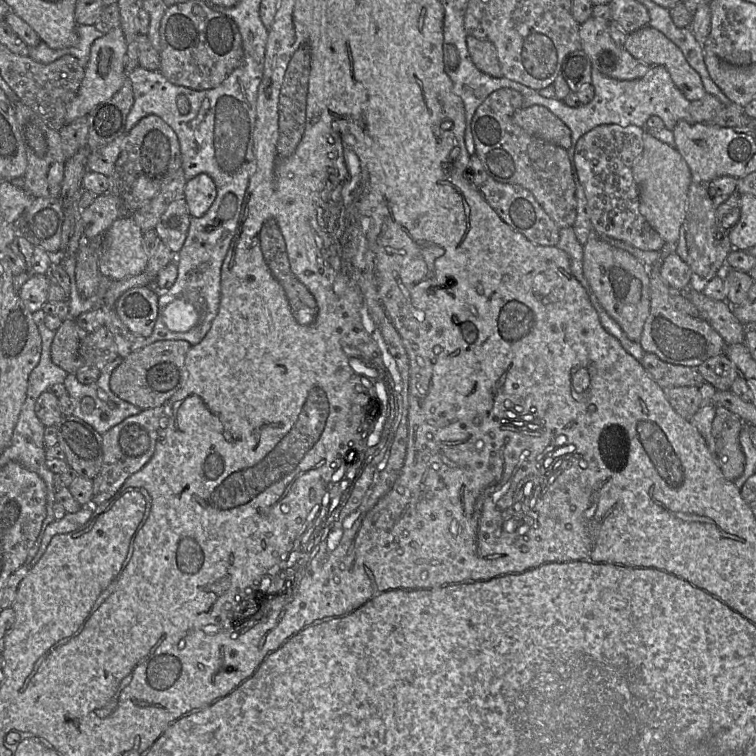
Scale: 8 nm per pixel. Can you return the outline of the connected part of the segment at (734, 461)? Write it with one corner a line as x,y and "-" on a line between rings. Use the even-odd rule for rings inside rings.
717,405
715,410
708,449
723,476
735,481
745,467
745,456
739,442
744,422
723,406

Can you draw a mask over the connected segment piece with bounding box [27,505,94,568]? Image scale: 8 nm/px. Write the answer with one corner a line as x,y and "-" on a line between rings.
82,505
82,508
75,513
66,513
60,520
54,520
45,529
40,547
34,558
27,564
32,568
45,553
51,539
56,534
65,534
73,532
83,526
92,516
94,507
91,505

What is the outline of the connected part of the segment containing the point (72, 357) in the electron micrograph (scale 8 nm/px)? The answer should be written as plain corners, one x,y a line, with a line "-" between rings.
67,317
55,331
51,344
52,362
68,374
78,371
78,348
80,339
75,331
75,320

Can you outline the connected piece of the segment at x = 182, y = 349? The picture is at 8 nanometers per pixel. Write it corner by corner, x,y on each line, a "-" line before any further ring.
160,340
130,353
110,376
112,392
141,410
163,405
183,385
184,361
190,347
185,340

